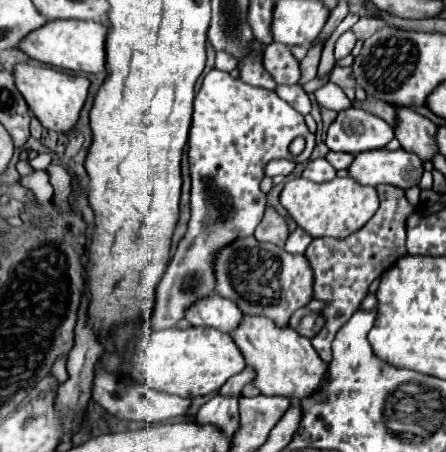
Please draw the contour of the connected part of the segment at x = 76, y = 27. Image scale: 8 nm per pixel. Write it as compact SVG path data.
M53 20L41 30L33 30L19 42L19 50L29 58L73 72L103 72L105 70L105 26L85 20Z

